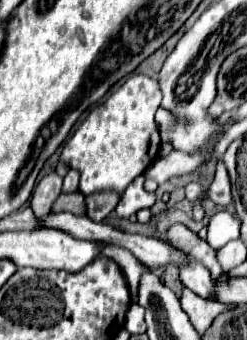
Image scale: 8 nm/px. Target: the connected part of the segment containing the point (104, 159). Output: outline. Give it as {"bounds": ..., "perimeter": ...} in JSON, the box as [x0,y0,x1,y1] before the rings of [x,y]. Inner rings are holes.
{"bounds":[61,74,161,196],"perimeter":[[[133,74],[103,104],[87,114],[81,126],[65,142],[61,162],[81,172],[79,190],[89,196],[95,192],[123,192],[139,174],[153,164],[159,154],[161,136],[155,124],[155,112],[161,106],[161,90],[157,80],[145,74]],[[153,136],[153,152],[151,152]]]}

